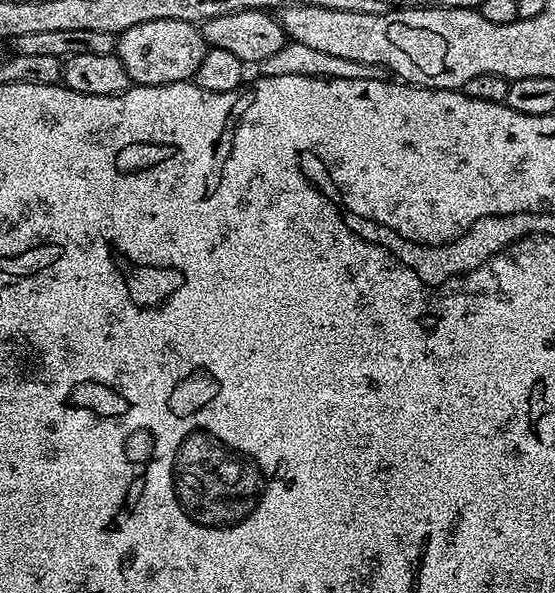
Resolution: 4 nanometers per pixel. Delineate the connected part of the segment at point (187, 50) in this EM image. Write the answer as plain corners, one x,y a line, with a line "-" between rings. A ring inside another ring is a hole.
144,21
141,25
133,25
133,29
125,29
117,36
115,54
119,56
121,65
125,65
125,73
129,73
132,84
140,87
152,87
153,85
186,83
194,80
208,46
209,44
203,39
202,30
194,23
186,23
185,21

